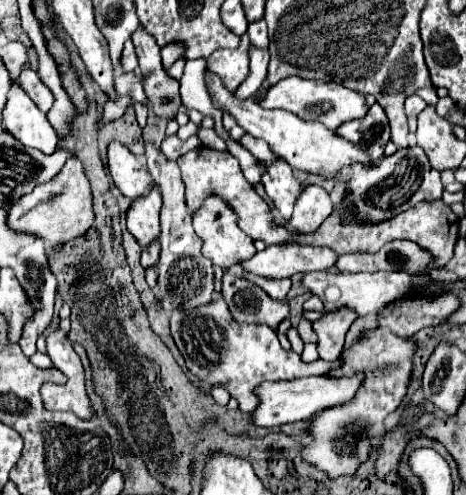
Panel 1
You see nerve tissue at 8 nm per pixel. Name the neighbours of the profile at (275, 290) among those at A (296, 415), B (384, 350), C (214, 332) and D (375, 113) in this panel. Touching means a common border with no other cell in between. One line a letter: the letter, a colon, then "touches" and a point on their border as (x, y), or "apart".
A: apart
B: apart
C: apart
D: apart

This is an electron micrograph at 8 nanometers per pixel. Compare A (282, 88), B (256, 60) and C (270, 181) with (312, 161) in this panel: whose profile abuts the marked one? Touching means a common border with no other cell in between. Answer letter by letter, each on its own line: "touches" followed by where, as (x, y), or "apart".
A: touches (297, 116)
B: touches (240, 98)
C: touches (286, 162)

